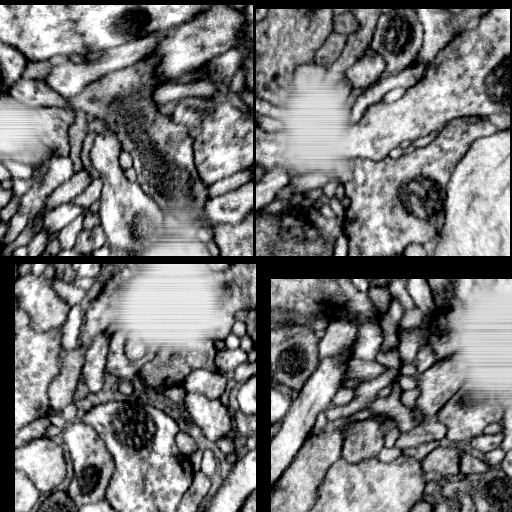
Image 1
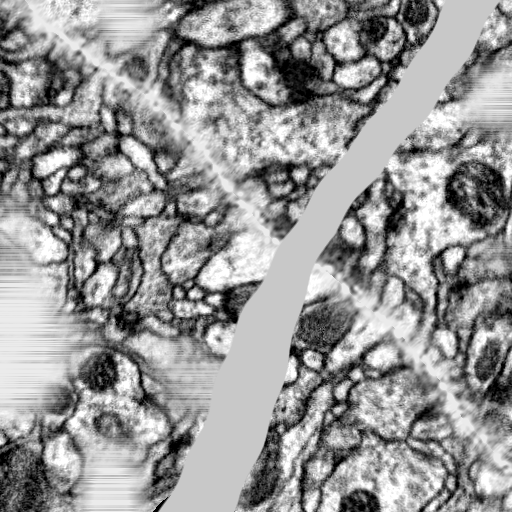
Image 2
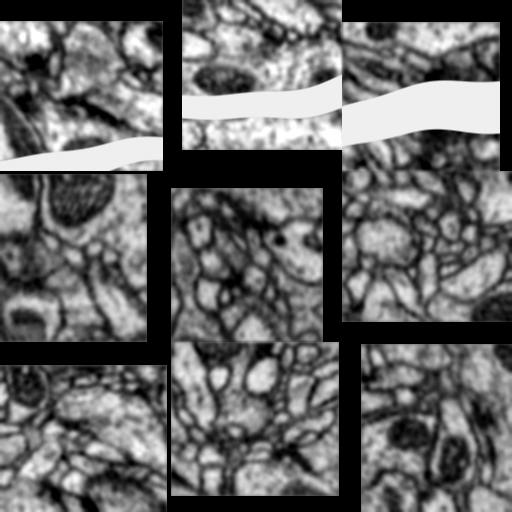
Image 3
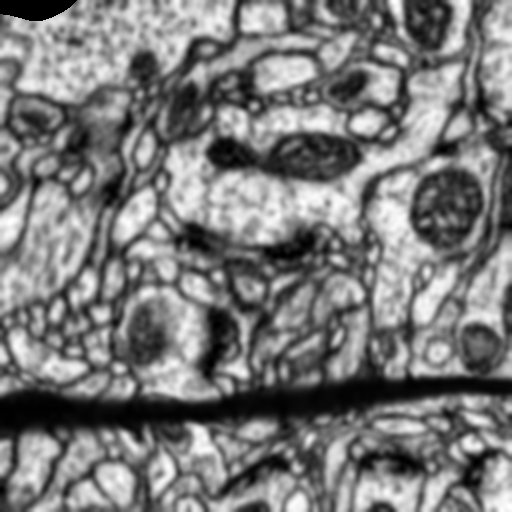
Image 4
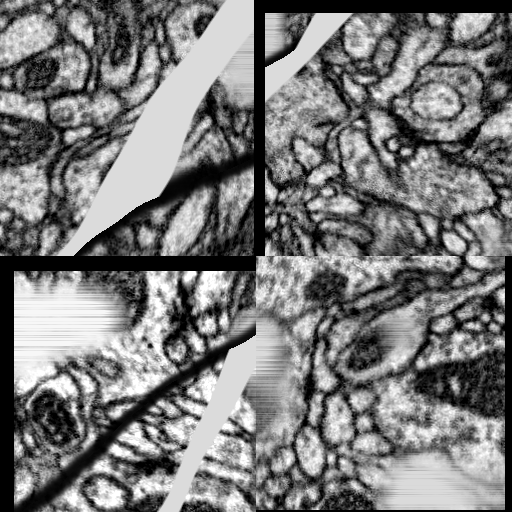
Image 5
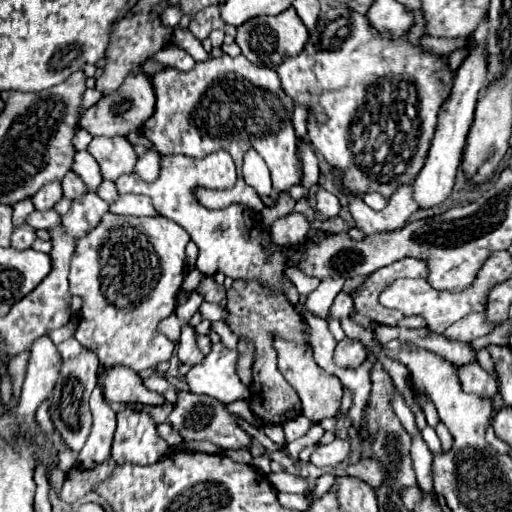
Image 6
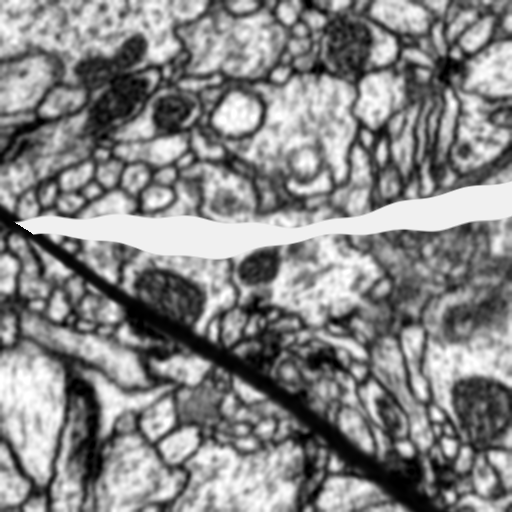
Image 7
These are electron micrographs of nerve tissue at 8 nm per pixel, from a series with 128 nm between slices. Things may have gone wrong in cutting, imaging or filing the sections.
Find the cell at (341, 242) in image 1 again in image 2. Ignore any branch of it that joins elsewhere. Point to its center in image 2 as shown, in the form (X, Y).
(392, 294)

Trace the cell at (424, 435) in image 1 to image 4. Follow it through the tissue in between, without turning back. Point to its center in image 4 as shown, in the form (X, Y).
(396, 425)

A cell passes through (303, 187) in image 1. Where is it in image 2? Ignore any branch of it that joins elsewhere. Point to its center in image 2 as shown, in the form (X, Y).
(300, 175)

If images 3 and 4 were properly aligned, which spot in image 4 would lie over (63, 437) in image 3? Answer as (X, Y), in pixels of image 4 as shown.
(463, 420)

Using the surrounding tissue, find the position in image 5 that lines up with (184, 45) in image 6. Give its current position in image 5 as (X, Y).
(463, 312)

